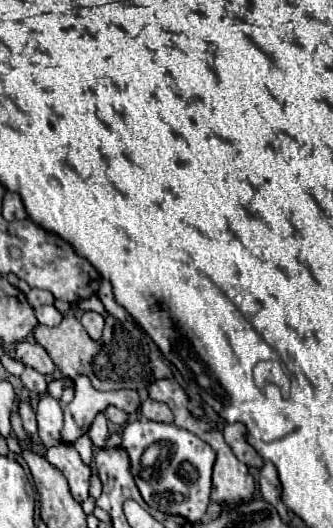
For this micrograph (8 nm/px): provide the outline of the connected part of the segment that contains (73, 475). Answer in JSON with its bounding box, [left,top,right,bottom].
[45,443,91,503]

